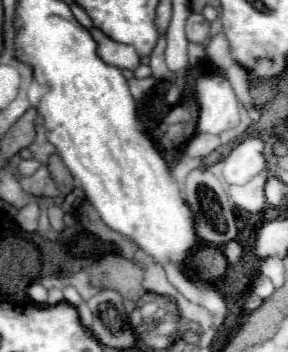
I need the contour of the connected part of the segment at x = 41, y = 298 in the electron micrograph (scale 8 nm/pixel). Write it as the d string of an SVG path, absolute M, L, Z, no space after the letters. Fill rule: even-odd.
M33 283L29 287L29 297L33 303L39 303L39 305L45 305L47 303L47 289L41 285L41 283Z

